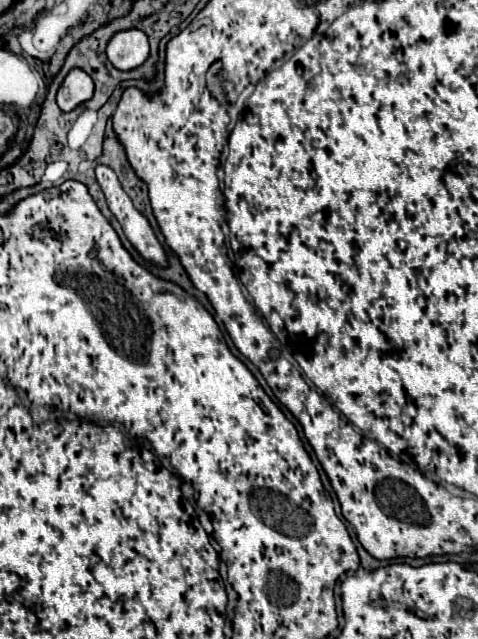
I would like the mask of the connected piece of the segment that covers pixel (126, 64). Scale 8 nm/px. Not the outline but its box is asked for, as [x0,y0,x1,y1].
[106,28,148,70]

